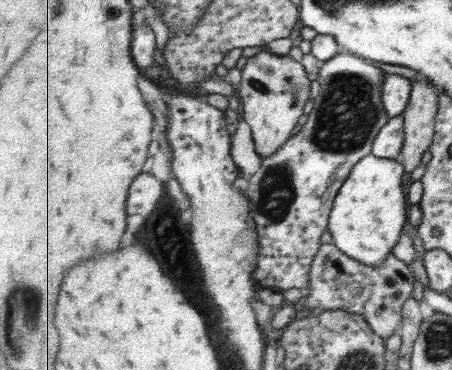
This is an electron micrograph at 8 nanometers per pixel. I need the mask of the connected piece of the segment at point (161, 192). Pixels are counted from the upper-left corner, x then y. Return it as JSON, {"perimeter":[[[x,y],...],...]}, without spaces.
{"perimeter":[[[141,172],[136,180],[133,180],[129,190],[128,210],[130,214],[140,214],[143,217],[151,216],[159,204],[159,200],[165,198],[164,182],[157,180],[149,172]]]}

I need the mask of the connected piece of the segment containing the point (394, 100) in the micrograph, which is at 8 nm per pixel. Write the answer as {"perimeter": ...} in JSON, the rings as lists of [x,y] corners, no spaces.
{"perimeter":[[[387,74],[383,77],[383,104],[389,118],[403,115],[409,106],[413,84],[401,74]]]}

